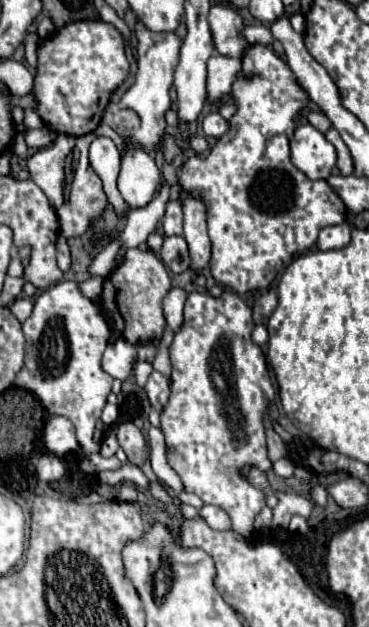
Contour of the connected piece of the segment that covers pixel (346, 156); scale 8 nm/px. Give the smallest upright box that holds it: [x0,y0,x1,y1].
[325,127,353,175]

